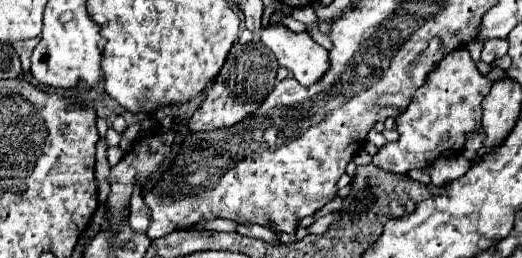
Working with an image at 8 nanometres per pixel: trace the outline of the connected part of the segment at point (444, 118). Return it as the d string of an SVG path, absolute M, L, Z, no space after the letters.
M466 48L448 54L440 66L428 74L428 80L416 90L410 106L395 118L400 140L380 148L372 158L372 164L384 172L406 174L412 168L430 168L440 156L462 152L468 134L480 130L480 102L490 92L490 88L492 82L476 70Z

